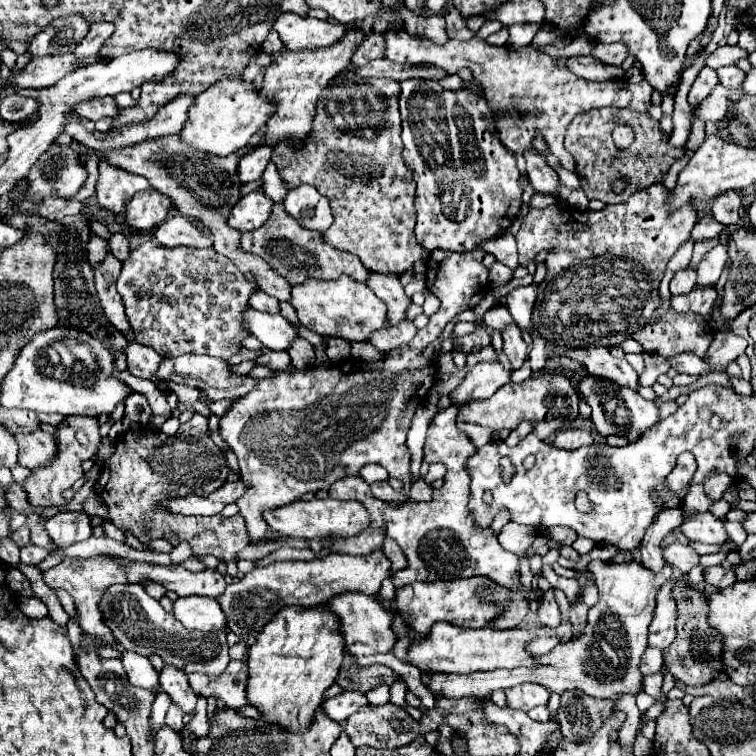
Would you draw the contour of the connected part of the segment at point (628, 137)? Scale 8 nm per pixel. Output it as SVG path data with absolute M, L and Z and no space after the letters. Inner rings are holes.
M619 125L617 130L613 131L612 138L616 149L626 149L634 141L634 133L628 125Z

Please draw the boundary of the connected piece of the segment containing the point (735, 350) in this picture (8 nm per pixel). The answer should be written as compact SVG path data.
M732 331L730 333L716 333L706 355L704 355L704 361L708 365L712 365L712 371L720 373L726 369L726 365L730 361L734 361L738 355L742 355L746 351L746 339L734 335Z

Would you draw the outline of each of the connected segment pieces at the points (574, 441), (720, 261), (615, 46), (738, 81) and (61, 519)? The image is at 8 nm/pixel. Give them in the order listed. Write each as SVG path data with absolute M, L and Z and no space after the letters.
M566 429L556 433L556 439L554 439L554 445L558 449L568 449L568 451L590 445L590 443L594 443L594 437L586 429Z
M722 243L716 245L712 251L708 251L696 271L698 273L698 287L716 287L726 259L728 259L726 245L722 245Z
M598 43L598 45L594 47L592 55L594 55L596 59L600 59L602 63L620 65L620 63L628 57L628 49L626 49L626 45L622 45L622 43L610 43L610 45Z
M736 65L720 67L716 73L720 83L728 89L742 89L742 81L746 79L746 73L740 71Z
M58 513L46 521L46 531L58 547L68 547L88 539L92 525L86 513Z

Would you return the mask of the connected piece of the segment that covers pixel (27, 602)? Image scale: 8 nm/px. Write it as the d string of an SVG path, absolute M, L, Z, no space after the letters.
M24 597L22 603L20 603L20 611L26 617L32 617L32 619L40 619L40 617L46 617L48 615L46 605L40 599L36 599L36 597Z

